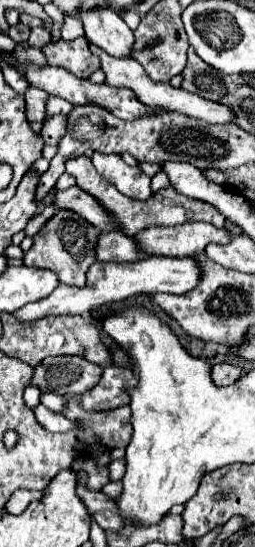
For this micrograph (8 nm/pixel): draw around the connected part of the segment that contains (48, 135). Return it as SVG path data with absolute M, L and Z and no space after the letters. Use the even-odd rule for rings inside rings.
M52 115L44 121L42 139L46 145L56 145L64 133L66 133L66 117L64 115Z

